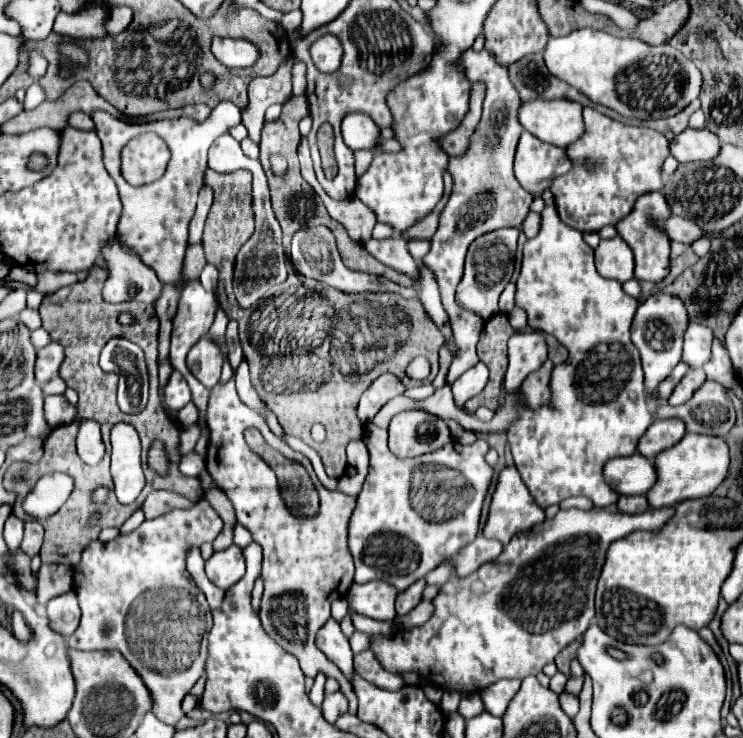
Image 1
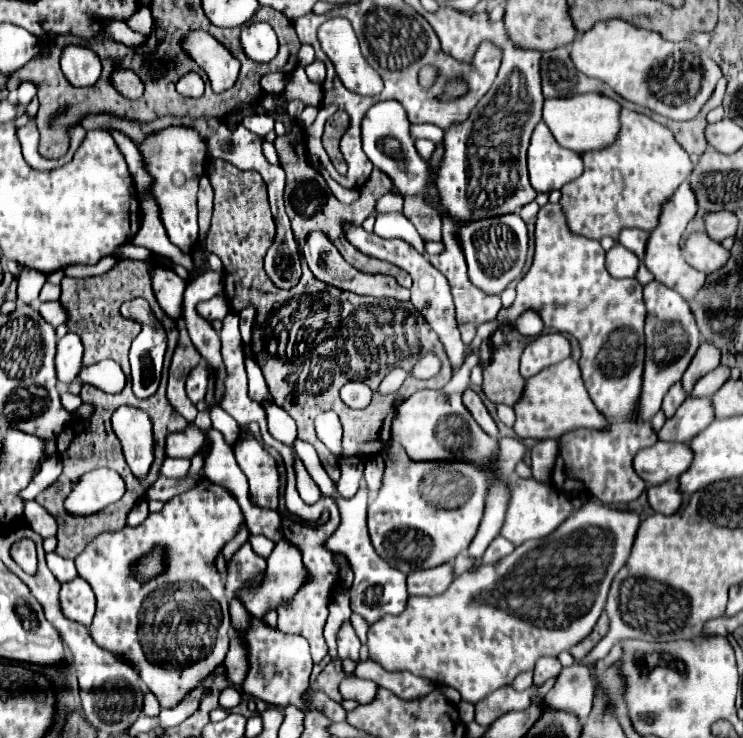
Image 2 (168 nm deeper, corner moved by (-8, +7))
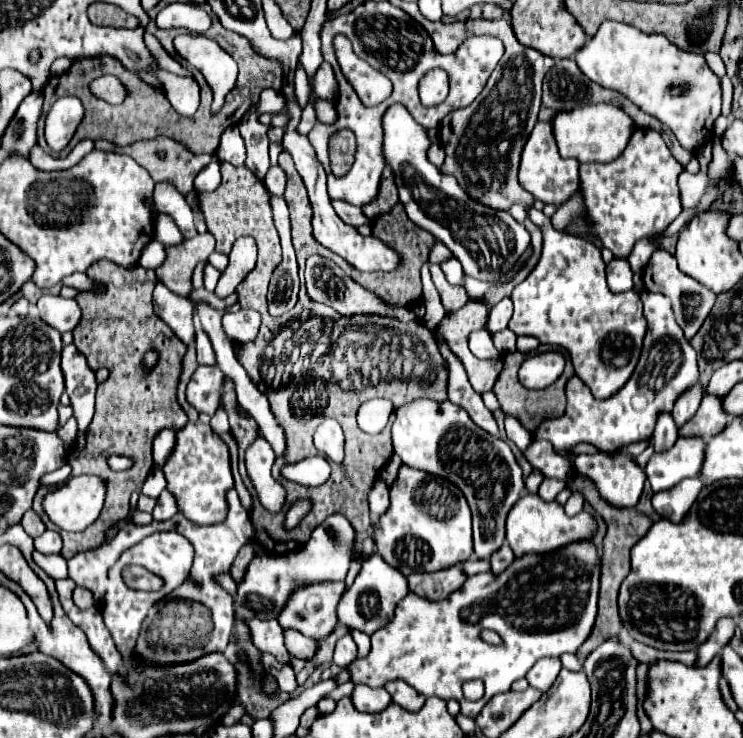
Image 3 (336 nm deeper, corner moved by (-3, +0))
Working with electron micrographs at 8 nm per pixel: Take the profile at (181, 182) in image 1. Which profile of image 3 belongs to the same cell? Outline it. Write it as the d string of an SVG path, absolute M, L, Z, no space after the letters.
M157 183L153 199L155 199L157 211L167 213L167 215L171 215L175 219L175 223L179 225L185 239L191 239L191 237L197 235L195 225L193 225L193 209L189 207L185 197L173 185Z

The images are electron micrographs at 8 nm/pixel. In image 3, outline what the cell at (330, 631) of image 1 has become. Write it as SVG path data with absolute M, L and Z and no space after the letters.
M345 635L343 639L337 641L335 647L335 655L333 655L333 663L339 667L347 667L357 659L357 645L353 641L351 635Z

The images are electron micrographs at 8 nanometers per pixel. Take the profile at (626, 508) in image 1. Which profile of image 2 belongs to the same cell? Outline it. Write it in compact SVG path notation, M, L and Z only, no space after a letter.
M668 480L668 482L658 484L658 486L648 486L646 496L648 496L650 508L654 512L660 512L660 514L676 512L680 508L680 502L682 502L682 494L678 492L676 480Z

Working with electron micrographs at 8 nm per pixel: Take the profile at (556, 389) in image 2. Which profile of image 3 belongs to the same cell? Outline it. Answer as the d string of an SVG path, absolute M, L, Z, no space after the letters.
M649 291L641 293L641 301L645 307L649 327L643 341L639 363L629 383L625 383L619 389L619 393L611 395L611 399L601 401L591 395L591 389L577 375L573 375L565 385L567 395L565 415L559 419L551 419L549 423L541 423L537 435L533 433L533 437L551 441L555 451L559 453L565 453L579 443L591 443L603 451L615 451L621 445L647 441L653 435L655 419L659 417L659 413L661 411L671 413L675 399L679 399L679 395L687 391L687 387L693 387L697 383L699 379L697 355L673 317L671 301L659 293Z

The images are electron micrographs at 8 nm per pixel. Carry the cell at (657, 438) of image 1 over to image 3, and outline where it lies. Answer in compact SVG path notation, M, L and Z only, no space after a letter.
M705 395L697 415L679 429L679 435L687 435L687 437L695 435L695 437L709 439L719 431L723 431L725 425L727 425L727 413L723 411L721 397Z

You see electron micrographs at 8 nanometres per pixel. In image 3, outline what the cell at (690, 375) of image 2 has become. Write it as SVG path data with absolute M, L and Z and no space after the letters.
M697 383L695 387L691 387L689 391L685 391L679 401L675 403L675 409L673 409L673 419L675 419L675 425L677 429L683 427L683 423L687 423L687 419L691 419L701 403L701 397L703 397L703 391L701 391L701 385Z

